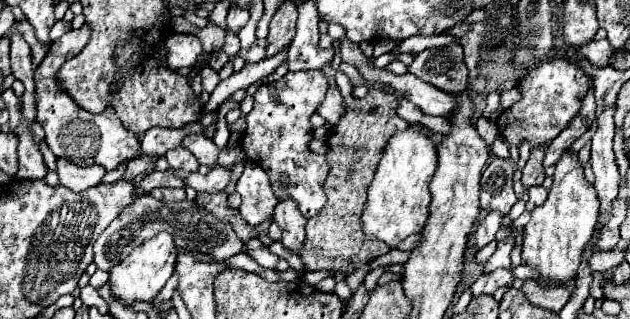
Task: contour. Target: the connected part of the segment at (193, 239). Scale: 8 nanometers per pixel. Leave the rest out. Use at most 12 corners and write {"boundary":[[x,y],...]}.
{"boundary":[[142,195],[94,243],[108,271],[160,231],[226,261],[244,251],[232,225],[194,201]]}

